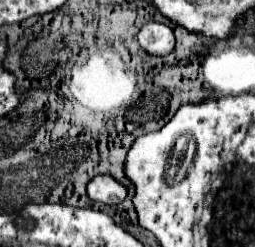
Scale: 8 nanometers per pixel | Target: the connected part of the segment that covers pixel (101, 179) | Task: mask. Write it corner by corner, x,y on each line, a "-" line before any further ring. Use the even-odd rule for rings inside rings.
105,174
105,176
95,176
95,178
89,180
89,184
87,184
87,196
93,202
115,206
115,204
125,200
127,188
121,186
119,182
115,182
115,178
109,178

